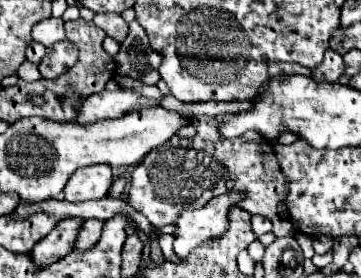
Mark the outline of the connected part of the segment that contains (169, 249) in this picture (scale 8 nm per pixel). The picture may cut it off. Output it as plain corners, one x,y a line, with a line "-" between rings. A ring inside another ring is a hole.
164,234
159,238
159,244
162,249
165,259
171,262
180,262
181,259
177,257
173,252
173,235

